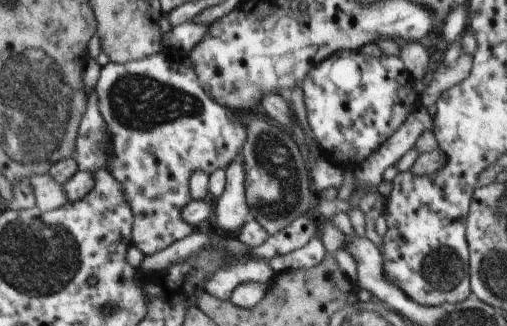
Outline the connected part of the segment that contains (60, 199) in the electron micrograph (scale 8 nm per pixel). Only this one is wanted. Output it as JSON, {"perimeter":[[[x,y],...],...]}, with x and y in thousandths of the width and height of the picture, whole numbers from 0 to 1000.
{"perimeter":[[[95,531],[81,534],[81,540],[69,534],[61,540],[57,558],[65,571],[71,613],[69,632],[81,650],[116,641],[132,626],[134,604],[128,583],[124,583],[124,571],[110,558]]]}

